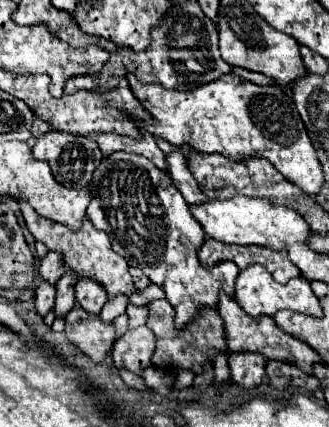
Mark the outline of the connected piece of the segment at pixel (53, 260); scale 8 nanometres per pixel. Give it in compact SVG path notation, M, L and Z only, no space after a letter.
M47 252L47 256L41 258L39 272L47 282L57 284L57 280L65 274L65 270L67 266L63 264L63 256L59 256L59 252Z

